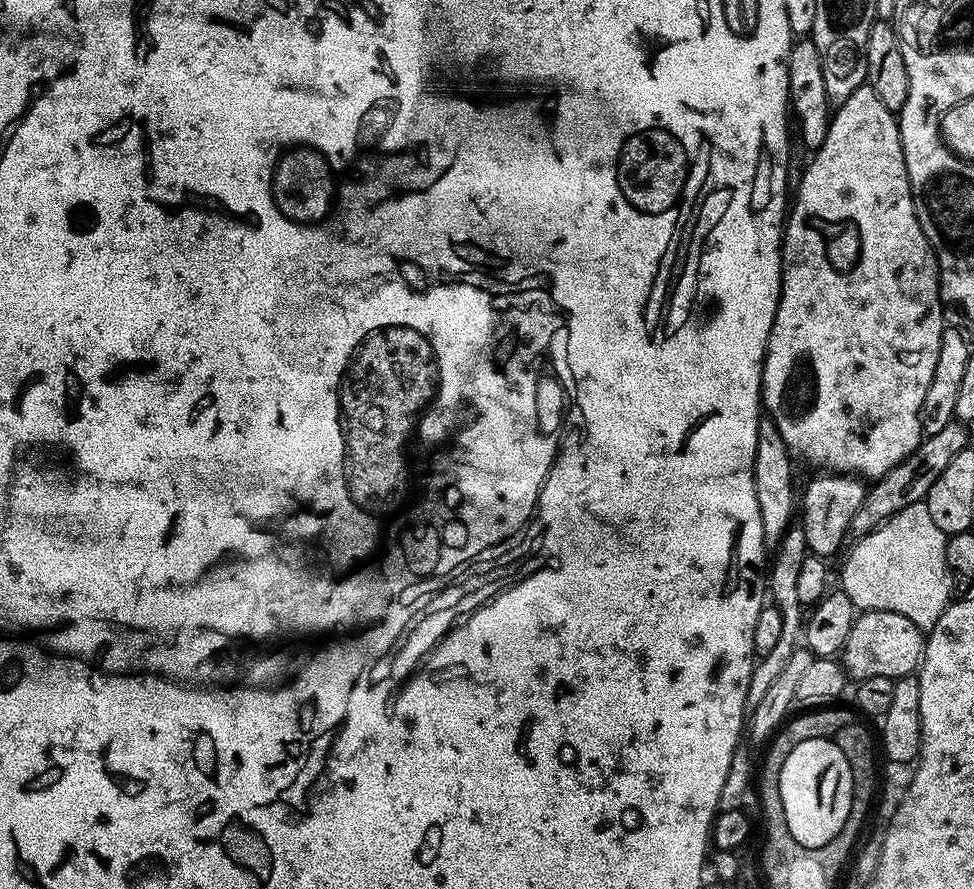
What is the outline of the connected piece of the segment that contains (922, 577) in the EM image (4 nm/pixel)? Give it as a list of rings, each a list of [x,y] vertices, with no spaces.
[[[927,503],[906,506],[900,513],[894,514],[885,523],[874,529],[867,536],[855,541],[847,549],[848,557],[844,560],[844,569],[840,572],[839,587],[848,595],[848,601],[853,609],[869,612],[893,612],[902,614],[914,622],[922,630],[930,630],[938,622],[938,618],[948,609],[953,599],[953,573],[948,570],[946,562],[945,534],[934,526],[930,518]]]

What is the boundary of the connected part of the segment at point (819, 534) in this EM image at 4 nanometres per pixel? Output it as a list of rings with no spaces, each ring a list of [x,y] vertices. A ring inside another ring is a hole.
[[[816,474],[798,500],[798,526],[806,534],[806,546],[814,556],[831,558],[848,540],[848,527],[866,493],[863,479],[847,474]]]

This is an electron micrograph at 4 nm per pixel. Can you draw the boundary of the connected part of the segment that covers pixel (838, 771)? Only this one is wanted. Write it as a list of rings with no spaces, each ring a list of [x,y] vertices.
[[[832,738],[798,742],[790,750],[780,775],[780,797],[790,834],[799,844],[807,848],[830,844],[850,814],[851,796],[850,762]]]

